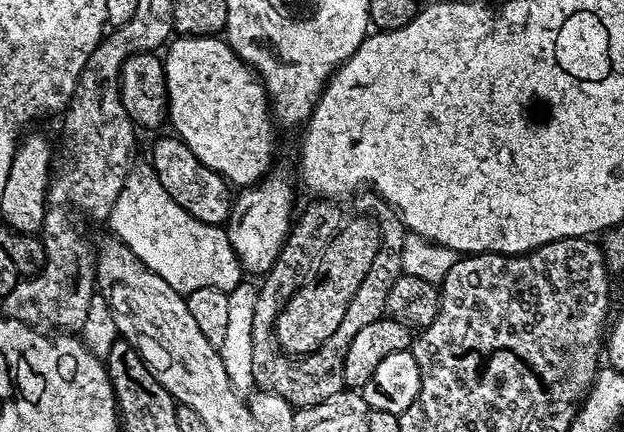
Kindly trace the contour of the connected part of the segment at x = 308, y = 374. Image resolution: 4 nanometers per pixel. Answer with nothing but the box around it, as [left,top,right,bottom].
[253,222,402,408]

